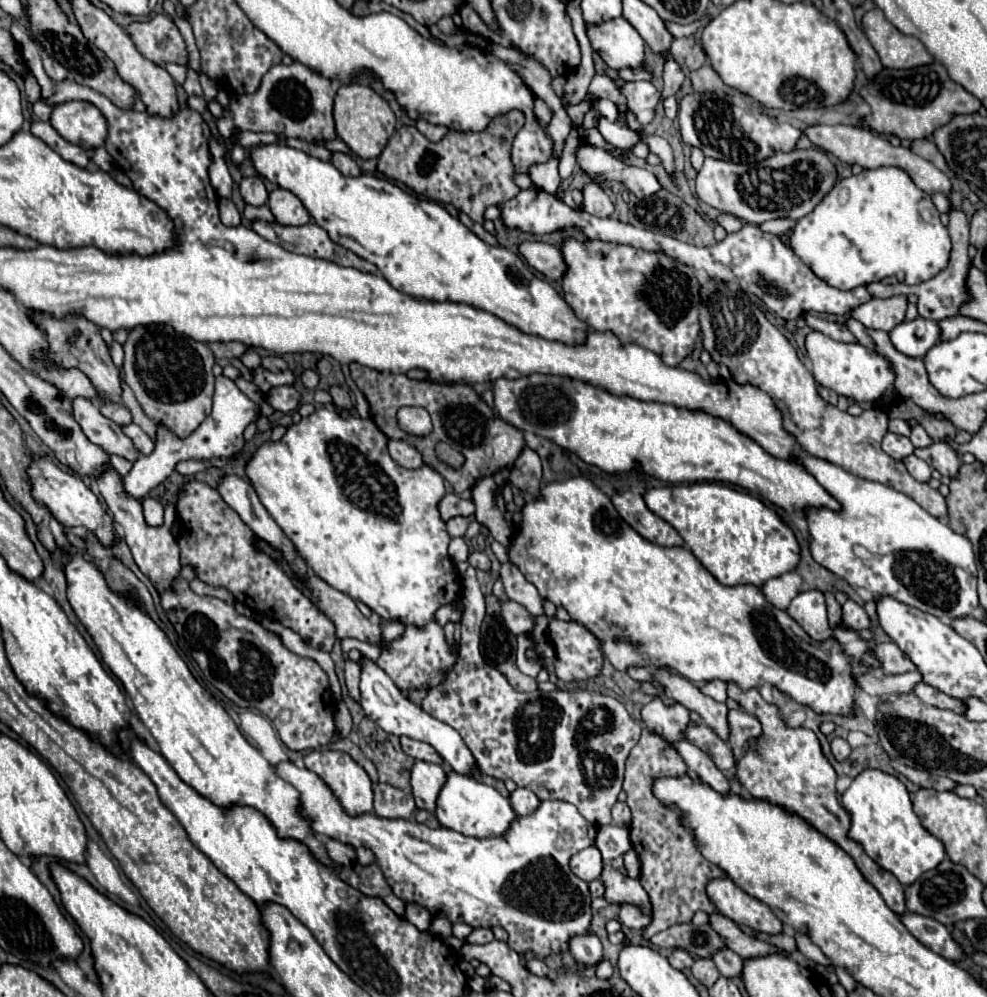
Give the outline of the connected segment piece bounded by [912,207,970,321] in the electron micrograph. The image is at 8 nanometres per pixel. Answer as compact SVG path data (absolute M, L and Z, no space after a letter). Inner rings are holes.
M952 207L950 213L950 223L948 223L948 233L950 233L950 239L952 239L952 255L950 255L950 263L948 267L938 273L934 279L930 281L924 281L920 285L914 285L912 293L918 295L918 315L924 317L924 319L934 319L934 321L942 321L942 319L948 319L948 317L958 317L958 309L962 305L966 305L966 301L970 301L970 293L966 289L966 273L970 271L970 257L968 257L968 231L970 231L970 223L968 223L968 217L964 215L962 209L956 209Z

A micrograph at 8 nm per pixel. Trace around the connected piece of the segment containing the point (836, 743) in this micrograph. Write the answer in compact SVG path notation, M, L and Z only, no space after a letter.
M834 737L832 741L830 741L830 749L832 749L832 755L834 755L834 759L836 761L844 761L848 755L850 755L850 747L848 747L848 743L846 743L846 739L842 739L842 737Z

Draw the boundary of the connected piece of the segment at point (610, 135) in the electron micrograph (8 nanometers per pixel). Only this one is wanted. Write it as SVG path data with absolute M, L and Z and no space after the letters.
M620 113L618 115L618 123L608 123L604 117L598 125L598 131L602 133L602 137L610 143L610 145L616 145L620 149L628 149L632 143L638 141L638 135L634 131L630 131L624 115Z

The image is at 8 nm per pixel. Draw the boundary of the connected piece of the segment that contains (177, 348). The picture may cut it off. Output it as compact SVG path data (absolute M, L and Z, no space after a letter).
M162 325L134 327L128 333L128 341L124 345L126 383L132 387L144 413L154 421L164 423L178 437L188 437L210 415L212 393L214 393L212 365L214 365L214 355L206 343L198 343L186 335L180 335L172 327L162 327Z

